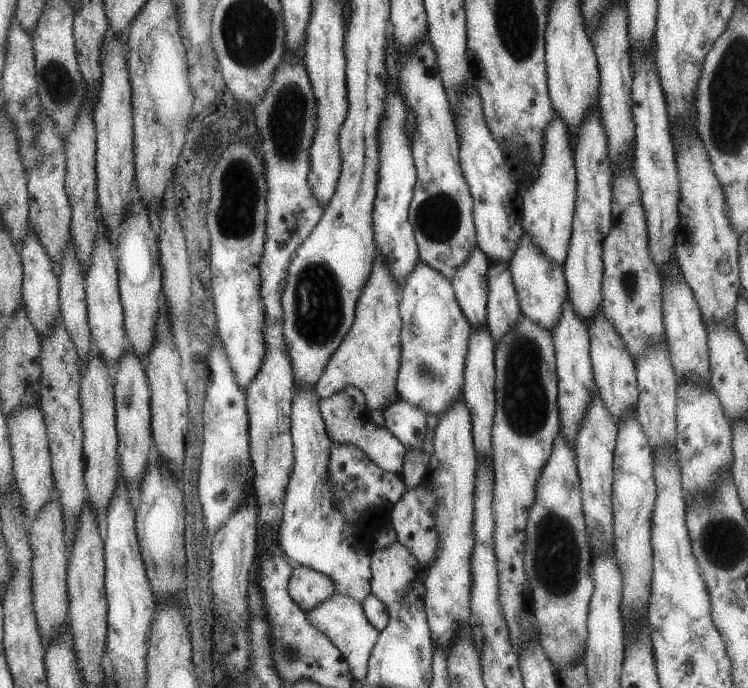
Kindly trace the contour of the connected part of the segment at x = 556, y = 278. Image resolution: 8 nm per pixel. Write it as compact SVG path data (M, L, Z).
M525 232L522 238L518 239L516 250L507 266L522 316L541 329L551 332L561 315L562 303L566 300L562 266L545 259Z

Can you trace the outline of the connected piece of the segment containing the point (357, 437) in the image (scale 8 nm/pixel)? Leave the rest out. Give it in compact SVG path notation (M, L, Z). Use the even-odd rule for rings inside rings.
M348 385L332 396L318 400L318 410L331 442L354 445L359 448L382 472L400 475L406 449L385 429L370 424L369 411L361 390Z

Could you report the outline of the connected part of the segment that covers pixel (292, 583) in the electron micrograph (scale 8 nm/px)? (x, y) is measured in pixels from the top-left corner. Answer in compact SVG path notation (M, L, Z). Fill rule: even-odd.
M297 567L291 570L287 582L287 594L290 600L303 612L309 612L335 595L333 584L323 574L314 572L306 567Z

